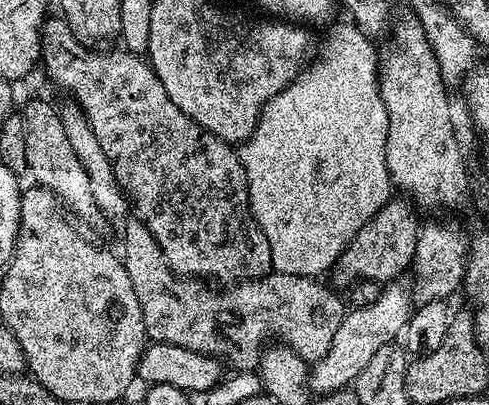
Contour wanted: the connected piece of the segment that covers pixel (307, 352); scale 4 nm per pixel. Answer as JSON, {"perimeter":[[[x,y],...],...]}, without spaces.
{"perimeter":[[[134,217],[127,220],[122,230],[124,230],[124,251],[122,250],[124,268],[126,273],[130,273],[130,285],[134,285],[138,305],[142,305],[144,333],[151,342],[182,345],[182,349],[194,349],[198,353],[223,361],[227,366],[229,363],[236,371],[256,371],[259,368],[261,354],[271,335],[277,335],[280,338],[277,340],[281,344],[290,345],[294,353],[298,353],[298,357],[302,357],[309,365],[326,357],[326,353],[330,353],[330,345],[334,345],[334,333],[338,333],[338,325],[342,325],[346,314],[346,303],[341,296],[340,300],[335,295],[337,292],[327,282],[320,283],[324,281],[307,275],[272,273],[263,279],[237,283],[227,289],[217,289],[207,282],[177,275],[175,271],[169,269],[161,247],[139,219]]]}

